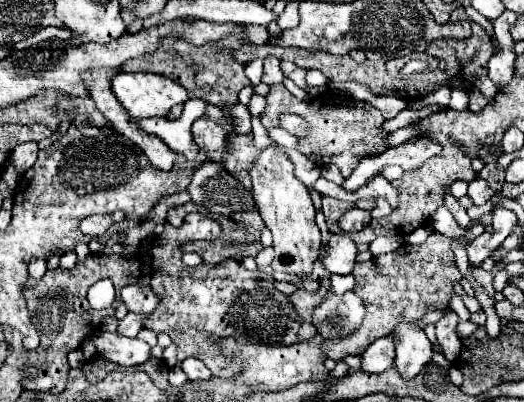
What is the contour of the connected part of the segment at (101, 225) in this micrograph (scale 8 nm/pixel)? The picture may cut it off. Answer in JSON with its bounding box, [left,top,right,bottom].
[79,212,123,238]

